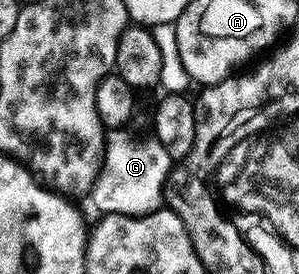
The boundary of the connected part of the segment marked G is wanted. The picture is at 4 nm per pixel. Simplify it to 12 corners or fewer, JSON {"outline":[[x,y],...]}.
{"outline":[[107,135],[99,213],[159,209],[174,160],[158,138]]}

